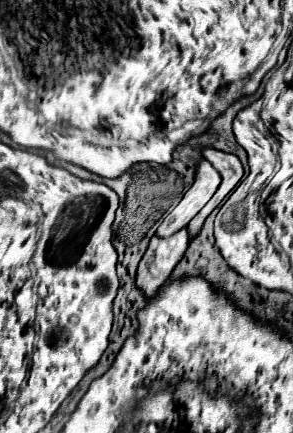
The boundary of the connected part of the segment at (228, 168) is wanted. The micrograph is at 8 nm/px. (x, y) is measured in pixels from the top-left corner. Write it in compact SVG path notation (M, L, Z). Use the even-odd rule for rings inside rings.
M206 147L206 149L202 151L202 157L208 159L208 161L220 171L222 183L220 183L218 191L214 193L214 197L212 197L212 199L202 207L202 211L188 223L188 229L190 229L190 235L192 235L192 237L198 235L204 219L214 211L214 207L216 207L224 197L228 197L228 195L234 191L234 187L240 183L240 179L242 179L242 175L244 175L244 167L242 167L240 159L238 159L236 155L232 155L232 153L224 153L224 151L220 151L220 149Z

